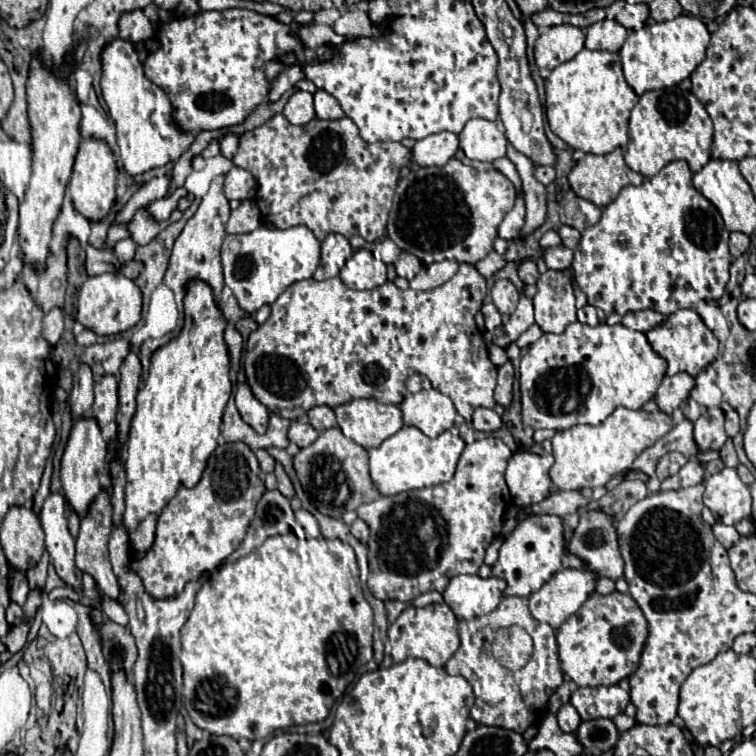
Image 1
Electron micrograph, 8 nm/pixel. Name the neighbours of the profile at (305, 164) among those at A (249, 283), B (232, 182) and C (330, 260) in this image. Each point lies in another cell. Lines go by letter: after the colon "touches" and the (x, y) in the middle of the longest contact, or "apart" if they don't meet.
A: touches (299, 225)
B: touches (252, 175)
C: touches (335, 232)

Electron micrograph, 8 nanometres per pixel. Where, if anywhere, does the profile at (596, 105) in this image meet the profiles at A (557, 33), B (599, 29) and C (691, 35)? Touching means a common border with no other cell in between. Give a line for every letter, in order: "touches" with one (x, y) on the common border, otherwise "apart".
A: touches (568, 59)
B: touches (600, 49)
C: touches (624, 77)

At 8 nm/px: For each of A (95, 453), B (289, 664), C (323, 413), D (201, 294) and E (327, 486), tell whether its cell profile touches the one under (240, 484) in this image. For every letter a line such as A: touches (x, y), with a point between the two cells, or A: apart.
A: apart
B: touches (217, 570)
C: apart
D: touches (168, 502)
E: apart

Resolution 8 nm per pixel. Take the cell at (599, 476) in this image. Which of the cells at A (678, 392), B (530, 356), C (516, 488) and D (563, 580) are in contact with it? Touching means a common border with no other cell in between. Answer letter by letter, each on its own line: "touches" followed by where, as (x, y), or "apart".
A: touches (664, 411)
B: touches (601, 421)
C: touches (550, 468)
D: apart

